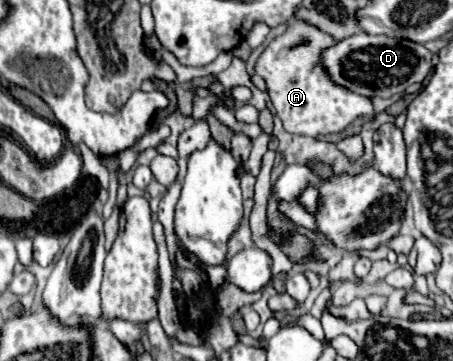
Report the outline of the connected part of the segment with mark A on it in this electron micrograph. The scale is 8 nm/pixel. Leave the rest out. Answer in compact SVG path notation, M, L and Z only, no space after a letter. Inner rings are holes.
M292 20L288 22L286 32L270 40L266 50L256 60L254 70L264 78L276 116L290 134L318 136L342 132L358 116L370 116L374 112L372 100L368 96L356 96L354 92L332 84L332 80L328 80L328 72L320 68L320 52L332 44L336 44L336 40L326 32L320 32L320 28L314 24Z

